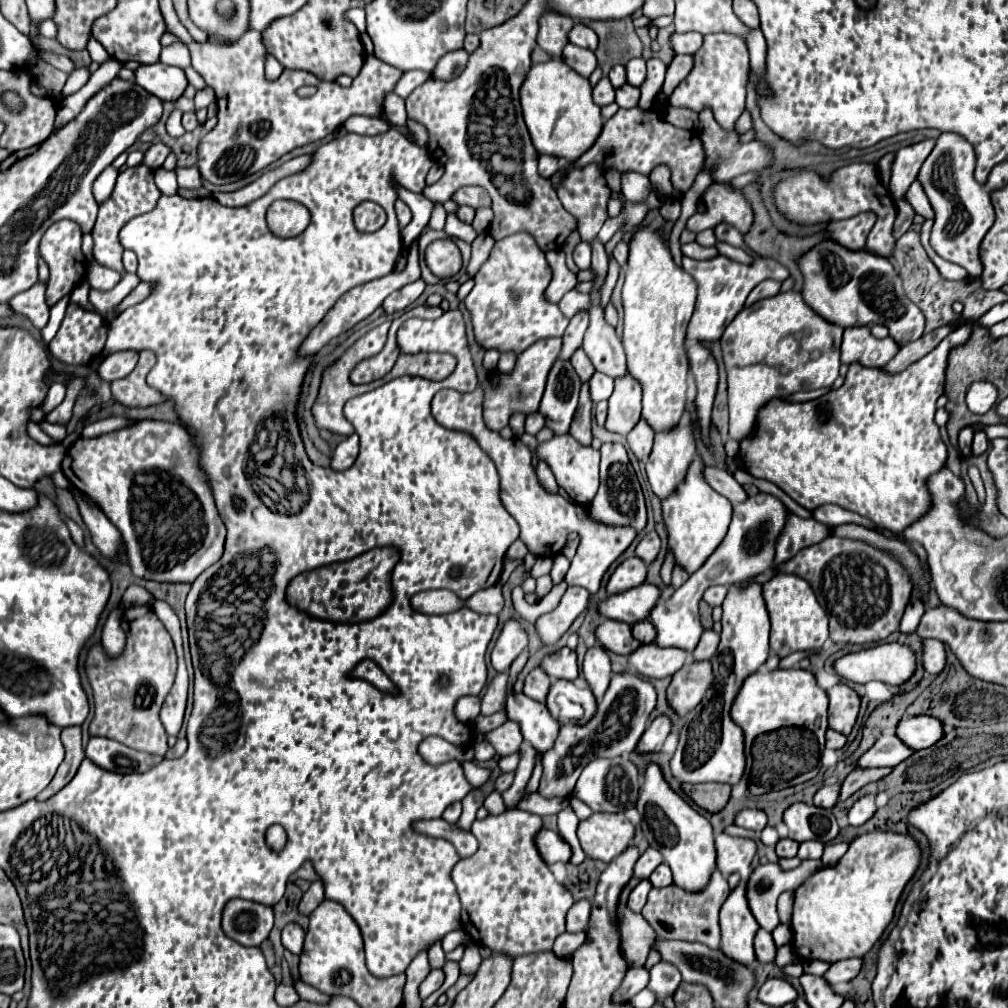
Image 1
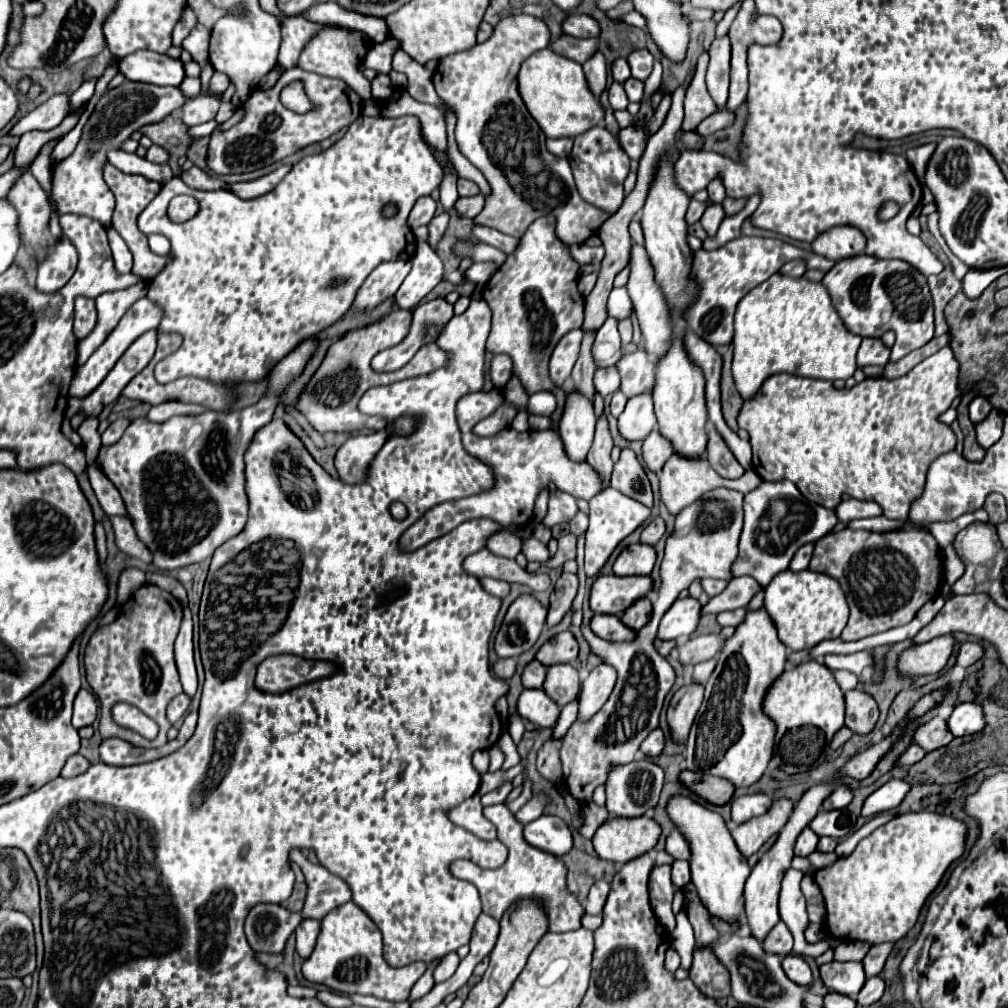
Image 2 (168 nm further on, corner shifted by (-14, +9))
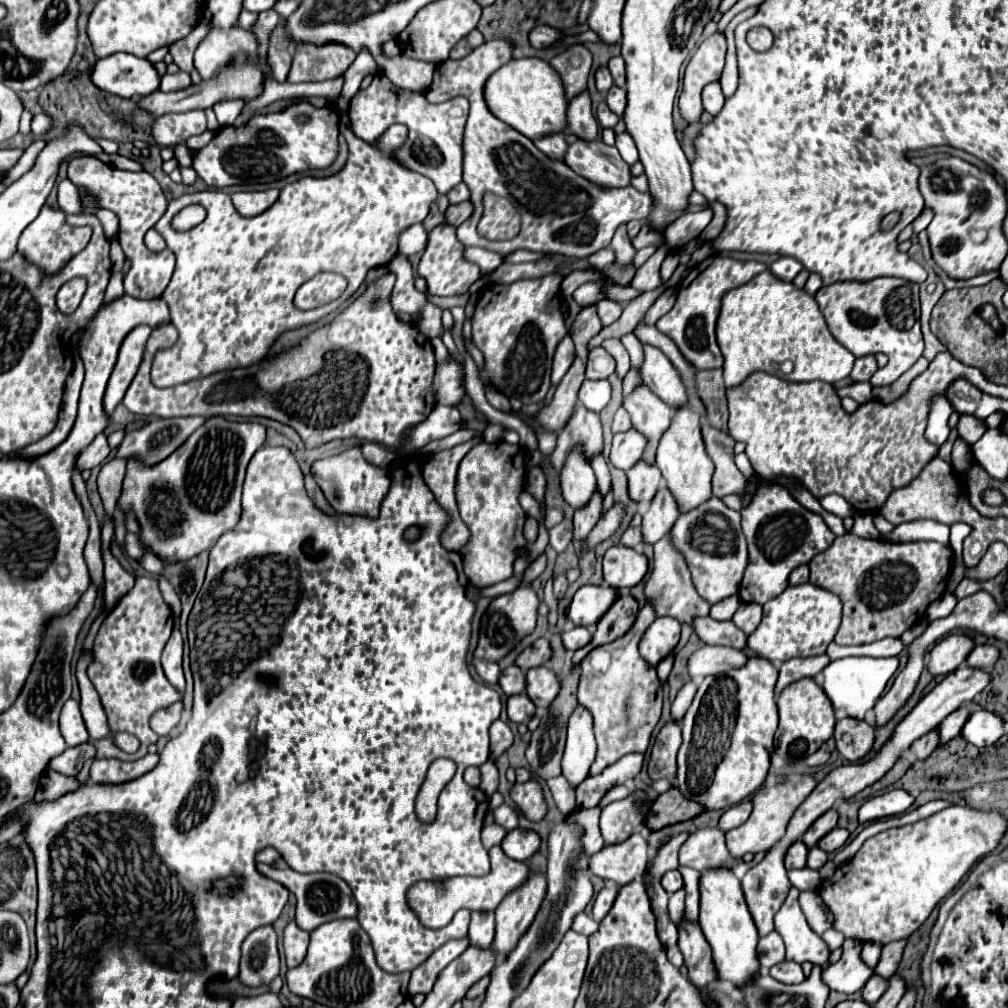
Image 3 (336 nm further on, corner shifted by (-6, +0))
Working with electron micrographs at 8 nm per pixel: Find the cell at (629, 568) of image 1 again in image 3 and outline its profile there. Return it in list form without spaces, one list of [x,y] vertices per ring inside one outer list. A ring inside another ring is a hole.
[[[612,546],[604,554],[604,582],[610,588],[632,588],[636,586],[648,570],[648,560],[644,554],[626,548]]]

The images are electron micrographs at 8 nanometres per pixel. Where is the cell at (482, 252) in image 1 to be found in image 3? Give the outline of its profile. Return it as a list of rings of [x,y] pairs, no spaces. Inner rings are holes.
[[[440,224],[428,234],[428,246],[418,262],[418,276],[426,280],[426,292],[432,296],[456,296],[468,292],[470,284],[478,280],[480,269],[464,258],[464,246],[456,238],[456,228],[450,224]]]

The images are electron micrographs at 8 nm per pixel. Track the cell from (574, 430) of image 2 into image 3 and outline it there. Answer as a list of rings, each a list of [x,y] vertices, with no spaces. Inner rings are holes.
[[[574,448],[568,454],[566,464],[562,468],[562,496],[570,508],[578,510],[582,508],[582,504],[590,502],[594,490],[596,490],[594,470],[582,456],[582,450]]]

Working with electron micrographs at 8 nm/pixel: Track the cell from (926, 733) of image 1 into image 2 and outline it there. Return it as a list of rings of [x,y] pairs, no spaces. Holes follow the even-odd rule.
[[[960,703],[954,707],[952,715],[946,719],[946,725],[954,737],[978,733],[984,729],[982,707],[976,703]]]

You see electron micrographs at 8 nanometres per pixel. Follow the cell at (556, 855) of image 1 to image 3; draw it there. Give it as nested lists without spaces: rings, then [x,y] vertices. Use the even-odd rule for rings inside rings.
[[[524,828],[510,830],[508,836],[500,844],[504,854],[512,860],[528,860],[530,856],[534,856],[538,852],[538,846],[540,846],[540,836],[532,830],[524,830]]]

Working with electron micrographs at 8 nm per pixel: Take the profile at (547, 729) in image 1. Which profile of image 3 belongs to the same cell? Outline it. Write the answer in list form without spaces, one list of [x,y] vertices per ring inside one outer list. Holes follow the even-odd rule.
[[[526,694],[510,696],[506,710],[508,710],[508,718],[516,724],[520,724],[520,722],[528,724],[528,720],[534,716],[534,704]]]

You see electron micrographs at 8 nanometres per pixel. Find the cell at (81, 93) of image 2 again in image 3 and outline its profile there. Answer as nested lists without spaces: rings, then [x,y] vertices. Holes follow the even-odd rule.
[[[34,114],[34,118],[32,118],[32,132],[34,132],[34,134],[44,134],[44,132],[48,132],[50,122],[52,122],[50,116]]]

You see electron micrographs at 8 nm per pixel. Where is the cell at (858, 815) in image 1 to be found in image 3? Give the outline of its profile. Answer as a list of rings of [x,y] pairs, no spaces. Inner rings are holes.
[[[890,790],[886,794],[866,800],[860,808],[860,822],[874,822],[888,816],[904,814],[914,804],[914,798],[904,790]]]

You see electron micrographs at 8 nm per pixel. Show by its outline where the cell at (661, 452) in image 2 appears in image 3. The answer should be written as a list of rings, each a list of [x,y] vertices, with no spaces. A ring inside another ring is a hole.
[[[640,460],[634,468],[628,472],[628,496],[640,506],[646,506],[652,502],[654,494],[658,492],[662,484],[662,474],[656,466],[648,466],[644,460]]]

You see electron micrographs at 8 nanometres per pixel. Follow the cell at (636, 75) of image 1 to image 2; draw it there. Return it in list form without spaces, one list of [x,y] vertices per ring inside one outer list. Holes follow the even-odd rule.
[[[638,49],[638,51],[632,51],[628,55],[628,63],[630,63],[630,69],[632,69],[632,77],[646,81],[652,73],[654,55],[648,49]]]

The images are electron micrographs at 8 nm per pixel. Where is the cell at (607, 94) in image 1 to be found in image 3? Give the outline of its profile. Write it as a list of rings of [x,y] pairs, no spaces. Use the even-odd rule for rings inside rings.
[[[602,102],[602,104],[598,106],[596,118],[598,118],[598,122],[600,122],[602,128],[614,128],[614,126],[618,124],[618,120],[620,120],[614,112],[610,112],[610,108],[606,106],[606,102]]]

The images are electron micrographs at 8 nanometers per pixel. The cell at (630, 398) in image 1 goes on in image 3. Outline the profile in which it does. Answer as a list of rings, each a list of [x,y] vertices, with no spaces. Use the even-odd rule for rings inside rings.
[[[628,430],[624,434],[614,434],[610,462],[616,468],[626,472],[642,458],[644,446],[646,446],[646,438],[636,430]]]

